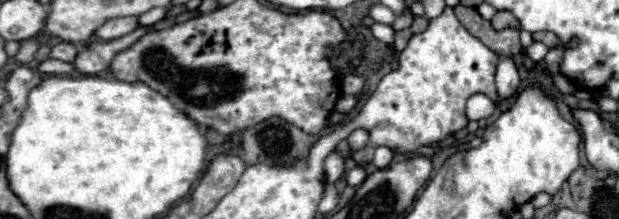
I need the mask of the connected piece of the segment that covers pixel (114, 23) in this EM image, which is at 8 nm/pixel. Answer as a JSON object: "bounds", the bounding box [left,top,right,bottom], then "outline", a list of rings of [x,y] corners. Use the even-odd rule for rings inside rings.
{"bounds":[95,16,137,40],"outline":[[[129,16],[129,18],[111,18],[109,22],[105,22],[101,28],[95,30],[95,36],[99,40],[113,40],[119,36],[125,36],[129,32],[133,32],[137,28],[137,16]]]}

